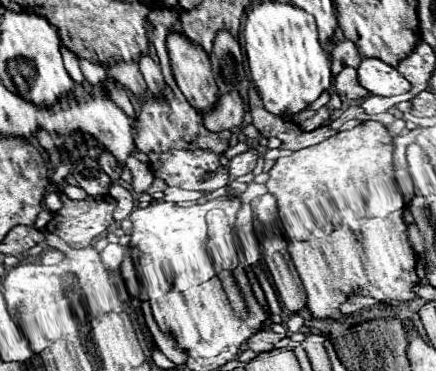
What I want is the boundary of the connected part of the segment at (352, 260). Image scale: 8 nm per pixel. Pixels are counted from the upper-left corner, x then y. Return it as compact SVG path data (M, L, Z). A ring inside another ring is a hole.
M366 121L350 131L338 131L336 135L318 145L294 151L288 157L280 157L270 169L270 179L266 187L278 201L278 217L286 239L288 241L310 239L310 241L288 243L288 251L304 283L308 295L308 309L316 319L340 319L342 317L340 305L346 303L352 295L364 295L374 297L378 301L400 301L400 303L416 299L416 293L412 291L420 283L420 277L416 273L416 251L408 237L408 223L404 221L403 211L406 201L394 177L392 157L394 157L394 143L392 137L388 135L388 129L378 121Z

